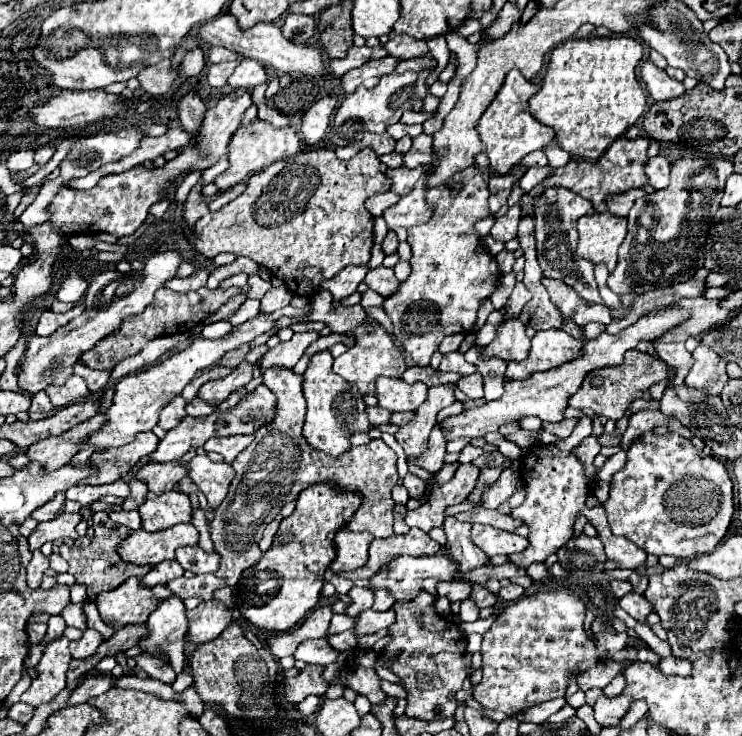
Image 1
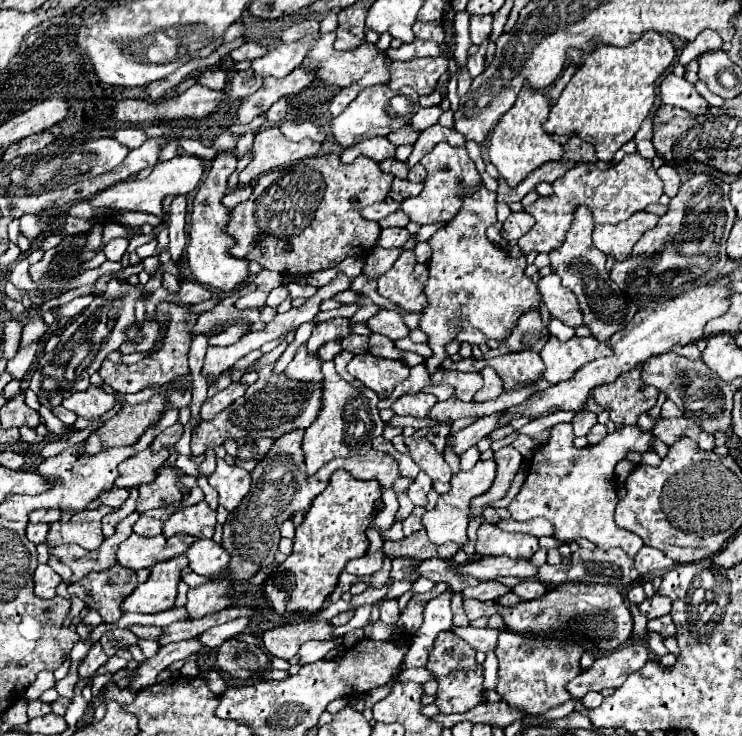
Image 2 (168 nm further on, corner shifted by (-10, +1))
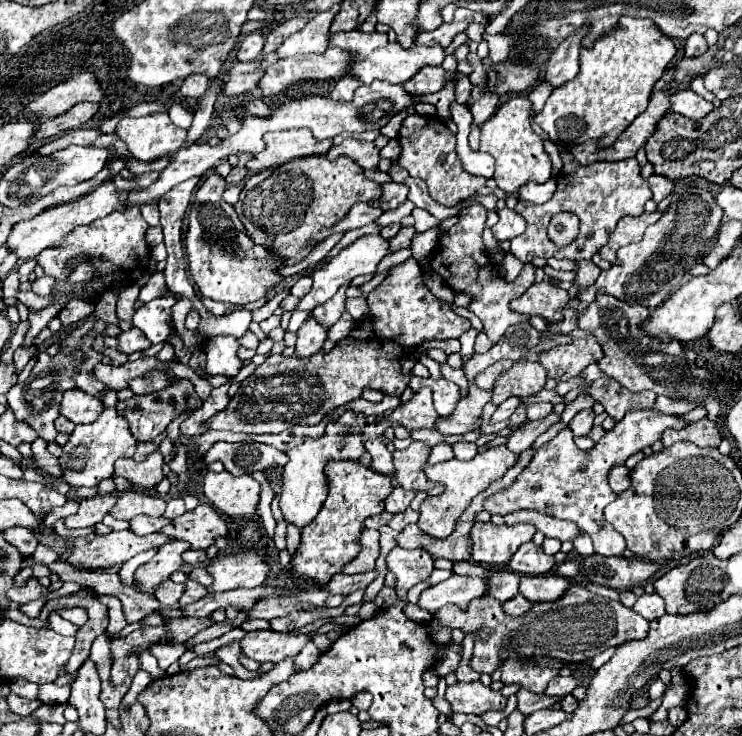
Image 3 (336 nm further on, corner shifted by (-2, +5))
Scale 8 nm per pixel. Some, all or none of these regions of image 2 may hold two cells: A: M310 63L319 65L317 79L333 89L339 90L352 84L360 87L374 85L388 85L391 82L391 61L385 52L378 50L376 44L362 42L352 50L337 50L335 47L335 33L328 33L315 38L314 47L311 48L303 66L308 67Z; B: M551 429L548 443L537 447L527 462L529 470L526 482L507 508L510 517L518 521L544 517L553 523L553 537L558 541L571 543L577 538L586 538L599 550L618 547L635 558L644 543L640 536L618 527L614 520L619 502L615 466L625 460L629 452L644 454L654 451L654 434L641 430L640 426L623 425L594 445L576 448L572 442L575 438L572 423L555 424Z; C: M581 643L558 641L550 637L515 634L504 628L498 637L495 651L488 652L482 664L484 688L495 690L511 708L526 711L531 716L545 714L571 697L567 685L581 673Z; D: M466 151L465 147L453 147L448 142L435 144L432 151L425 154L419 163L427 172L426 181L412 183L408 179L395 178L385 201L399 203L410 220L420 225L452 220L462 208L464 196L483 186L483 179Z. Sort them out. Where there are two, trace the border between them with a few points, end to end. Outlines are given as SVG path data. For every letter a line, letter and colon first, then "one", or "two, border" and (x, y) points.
A: one
B: one
C: two, border (495, 651), (498, 662), (495, 689)
D: two, border (423, 183), (422, 189), (416, 195), (407, 197), (400, 204)

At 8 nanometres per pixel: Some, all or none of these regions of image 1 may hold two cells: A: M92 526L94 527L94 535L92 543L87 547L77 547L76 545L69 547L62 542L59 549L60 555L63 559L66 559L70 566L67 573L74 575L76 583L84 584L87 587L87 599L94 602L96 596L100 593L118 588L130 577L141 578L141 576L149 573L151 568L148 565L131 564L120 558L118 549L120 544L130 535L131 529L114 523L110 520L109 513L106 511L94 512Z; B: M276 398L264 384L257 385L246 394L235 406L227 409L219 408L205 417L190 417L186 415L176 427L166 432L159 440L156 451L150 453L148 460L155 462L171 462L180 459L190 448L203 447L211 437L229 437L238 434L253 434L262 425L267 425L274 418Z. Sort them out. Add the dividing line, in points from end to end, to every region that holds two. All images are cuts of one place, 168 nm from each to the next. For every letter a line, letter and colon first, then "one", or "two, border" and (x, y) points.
A: one
B: one

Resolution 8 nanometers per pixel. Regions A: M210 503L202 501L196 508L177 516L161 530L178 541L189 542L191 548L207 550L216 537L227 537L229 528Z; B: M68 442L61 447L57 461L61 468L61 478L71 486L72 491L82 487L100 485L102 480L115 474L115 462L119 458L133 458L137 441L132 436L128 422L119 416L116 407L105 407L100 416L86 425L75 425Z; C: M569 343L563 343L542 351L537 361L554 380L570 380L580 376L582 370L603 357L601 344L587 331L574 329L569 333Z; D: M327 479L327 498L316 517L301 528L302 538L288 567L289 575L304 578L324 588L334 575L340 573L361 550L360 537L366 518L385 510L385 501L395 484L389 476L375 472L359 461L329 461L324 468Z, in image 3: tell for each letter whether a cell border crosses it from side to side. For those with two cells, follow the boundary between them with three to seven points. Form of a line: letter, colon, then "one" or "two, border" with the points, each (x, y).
A: one
B: one
C: one
D: one

